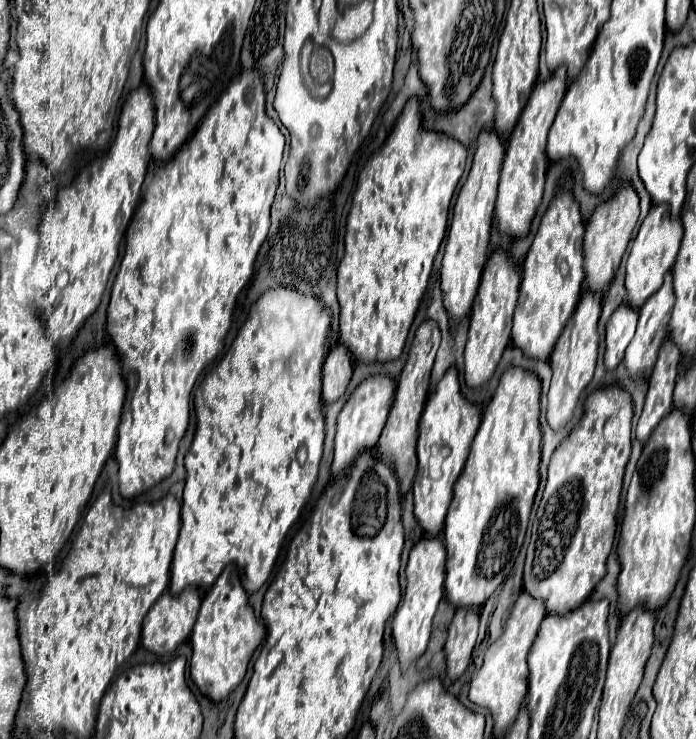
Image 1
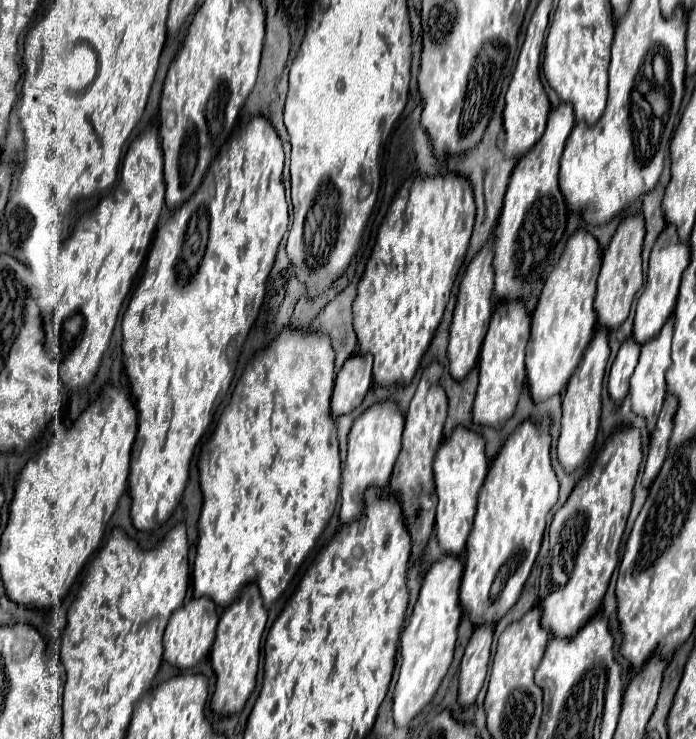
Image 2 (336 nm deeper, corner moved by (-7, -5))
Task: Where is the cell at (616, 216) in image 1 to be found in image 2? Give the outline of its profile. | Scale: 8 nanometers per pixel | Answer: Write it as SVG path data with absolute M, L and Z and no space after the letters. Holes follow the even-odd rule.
M640 214L628 216L620 222L610 246L602 256L602 270L598 276L598 290L596 290L596 314L598 324L606 328L618 328L630 314L632 300L640 290L642 278L642 242L644 242L644 218Z

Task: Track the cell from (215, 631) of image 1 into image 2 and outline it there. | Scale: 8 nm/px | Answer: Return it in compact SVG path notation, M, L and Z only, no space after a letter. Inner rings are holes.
M248 584L240 598L230 604L220 622L218 622L218 632L216 632L216 640L210 652L210 662L212 668L216 672L216 690L212 696L212 710L222 714L222 716L230 716L236 714L244 708L248 696L252 694L254 686L256 686L256 674L258 674L258 660L260 660L260 642L262 642L262 634L266 628L266 620L268 620L268 612L262 604L262 596L256 584Z

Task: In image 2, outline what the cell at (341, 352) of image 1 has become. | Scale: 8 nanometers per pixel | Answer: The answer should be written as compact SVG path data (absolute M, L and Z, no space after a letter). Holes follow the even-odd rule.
M354 354L336 376L336 386L332 394L332 416L350 414L358 408L372 386L372 358Z

